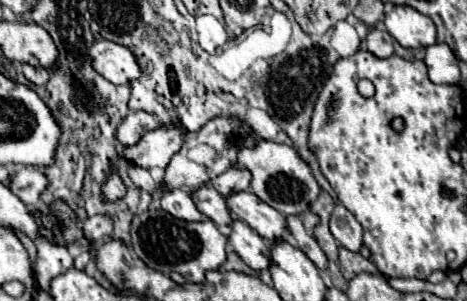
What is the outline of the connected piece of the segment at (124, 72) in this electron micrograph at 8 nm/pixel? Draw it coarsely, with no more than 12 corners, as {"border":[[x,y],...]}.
{"border":[[96,40],[92,68],[112,84],[140,76],[134,54]]}

